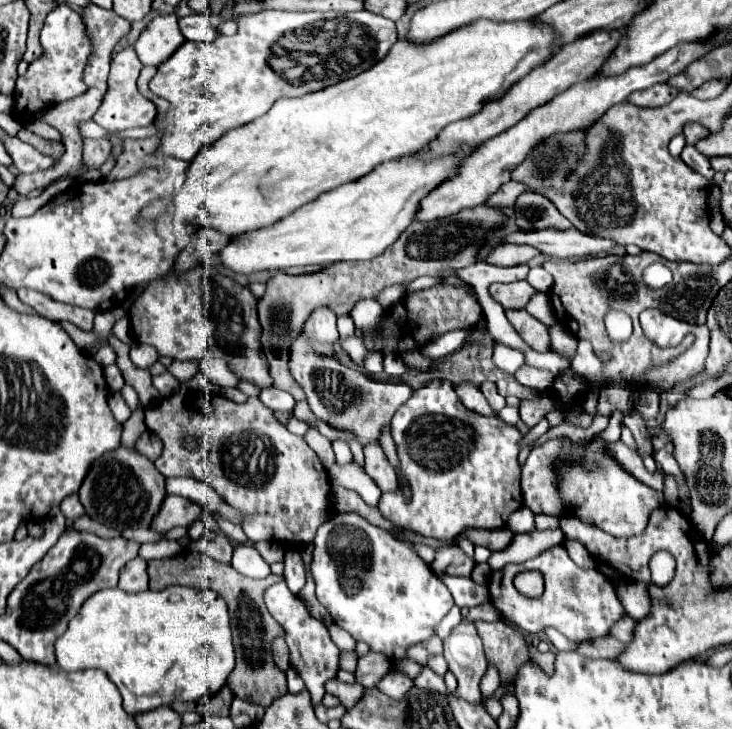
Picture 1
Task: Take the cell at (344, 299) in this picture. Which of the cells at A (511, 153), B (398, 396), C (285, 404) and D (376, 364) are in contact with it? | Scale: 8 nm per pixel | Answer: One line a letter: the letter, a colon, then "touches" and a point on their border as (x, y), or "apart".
A: touches (448, 216)
B: touches (291, 370)
C: touches (284, 390)
D: apart

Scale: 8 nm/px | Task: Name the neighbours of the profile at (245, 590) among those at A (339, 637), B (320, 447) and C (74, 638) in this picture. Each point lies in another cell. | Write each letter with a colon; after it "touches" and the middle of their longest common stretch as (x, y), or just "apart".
A: apart
B: apart
C: touches (227, 611)

